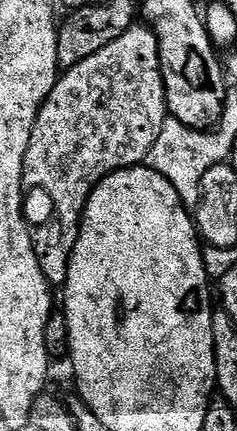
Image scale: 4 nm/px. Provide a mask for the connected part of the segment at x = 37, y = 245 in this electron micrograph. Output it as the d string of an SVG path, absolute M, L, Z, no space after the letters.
M151 25L131 26L114 40L114 44L106 44L102 52L94 52L90 60L82 60L82 64L57 77L56 87L38 112L24 161L24 219L49 287L63 288L66 284L70 256L78 240L80 222L92 189L107 174L141 165L150 148L154 148L154 140L158 140L158 132L162 132L167 117L168 105L160 71L160 41Z

